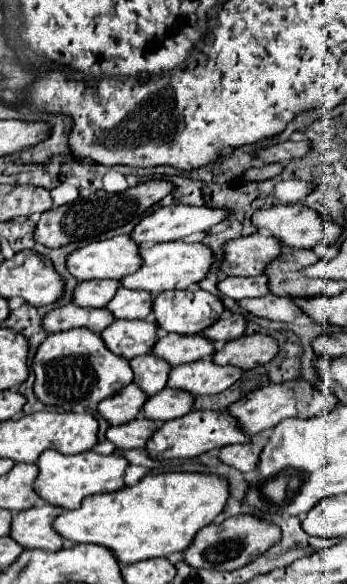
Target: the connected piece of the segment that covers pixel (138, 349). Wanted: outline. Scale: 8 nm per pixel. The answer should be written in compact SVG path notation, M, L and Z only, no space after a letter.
M114 320L100 338L110 352L130 360L140 354L148 354L154 344L156 324L144 320Z

